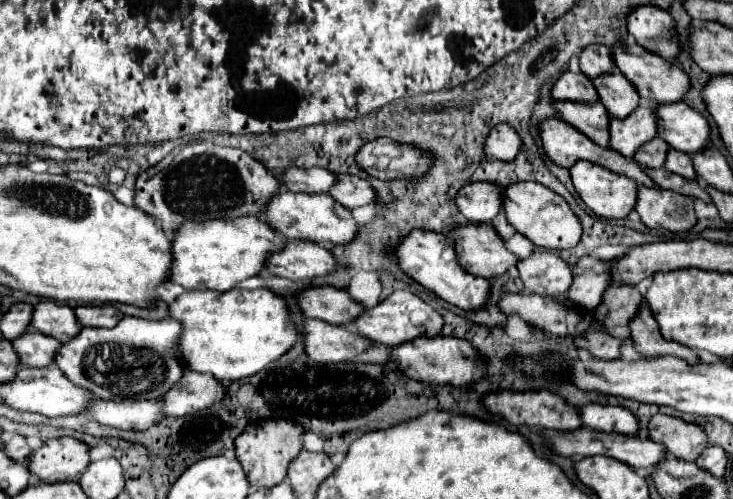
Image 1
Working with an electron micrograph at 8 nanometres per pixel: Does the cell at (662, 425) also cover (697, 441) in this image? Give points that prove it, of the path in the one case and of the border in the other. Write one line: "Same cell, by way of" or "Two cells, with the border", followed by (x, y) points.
Same cell, by way of (680, 427)

